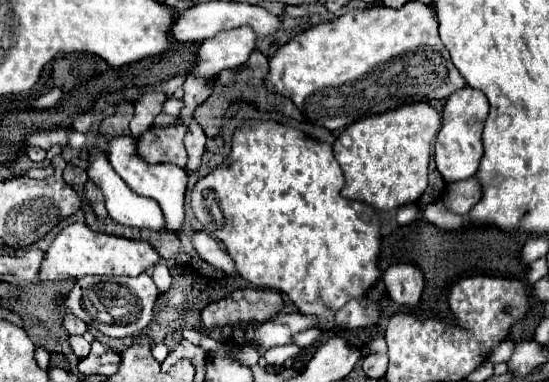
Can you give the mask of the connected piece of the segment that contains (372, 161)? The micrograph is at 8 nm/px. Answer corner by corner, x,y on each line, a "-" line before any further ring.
427,103
405,105
349,125
333,145
333,153
345,175
341,195
369,203
379,211
391,211
407,203
415,203
427,189
431,141
439,127
441,117

